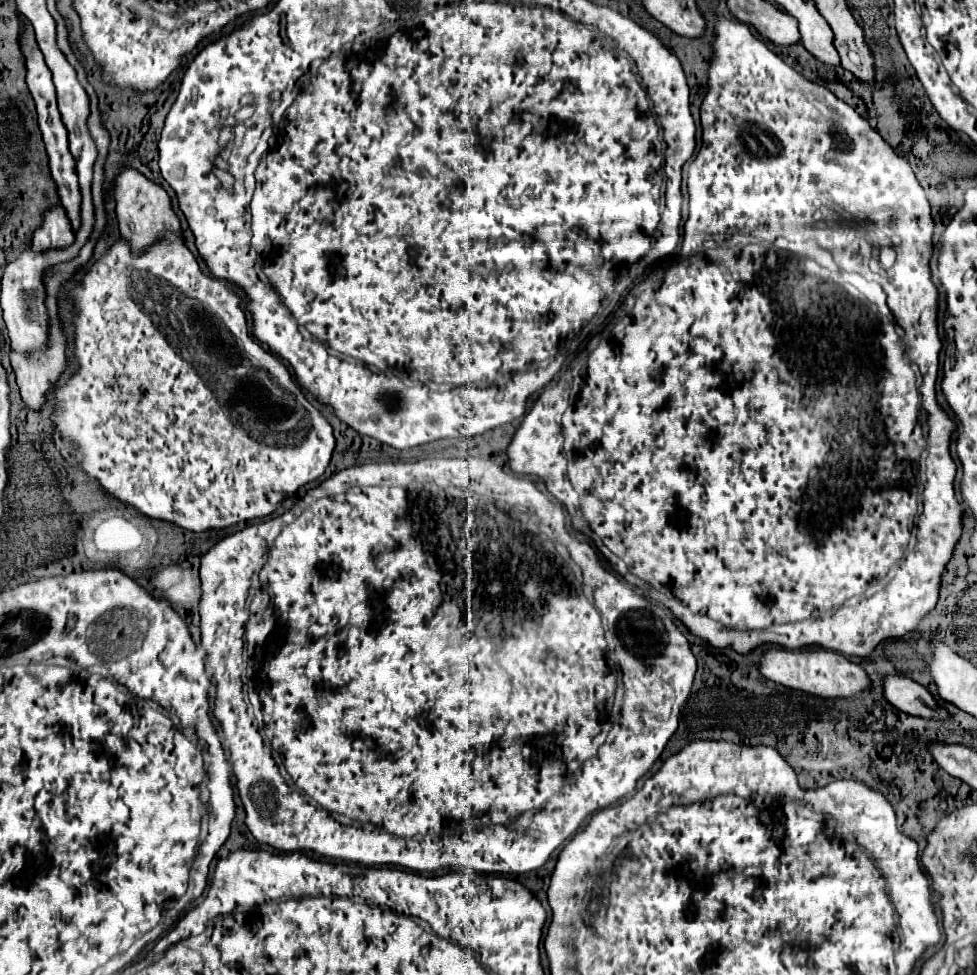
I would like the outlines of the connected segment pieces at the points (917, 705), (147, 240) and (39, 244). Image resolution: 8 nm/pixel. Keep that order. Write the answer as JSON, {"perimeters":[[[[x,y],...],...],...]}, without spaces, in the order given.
{"perimeters":[[[[883,676],[883,694],[889,704],[895,708],[923,718],[943,718],[945,712],[937,708],[933,696],[921,684],[913,682],[907,676]]],[[[125,166],[117,178],[115,178],[115,214],[117,214],[117,222],[119,222],[119,232],[123,238],[127,238],[131,242],[131,248],[135,252],[143,250],[147,244],[151,244],[153,240],[157,240],[163,230],[173,230],[179,232],[179,218],[175,216],[175,212],[171,210],[171,200],[167,196],[167,192],[151,182],[149,178],[145,178],[139,170],[135,170],[133,166]]],[[[61,202],[55,208],[47,208],[43,212],[43,224],[33,232],[33,248],[35,250],[47,250],[47,248],[59,248],[69,246],[73,242],[73,228],[67,220],[67,212],[63,212]]]]}

